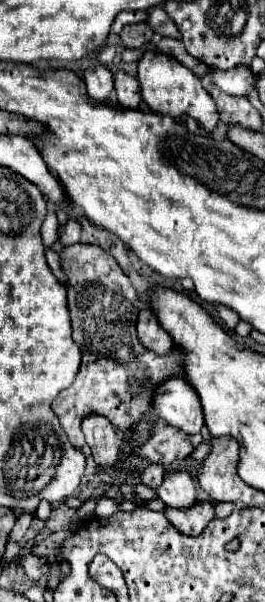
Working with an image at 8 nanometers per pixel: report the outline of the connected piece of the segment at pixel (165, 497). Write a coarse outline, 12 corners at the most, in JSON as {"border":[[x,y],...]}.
{"border":[[165,472],[157,494],[169,508],[197,502],[187,472]]}

